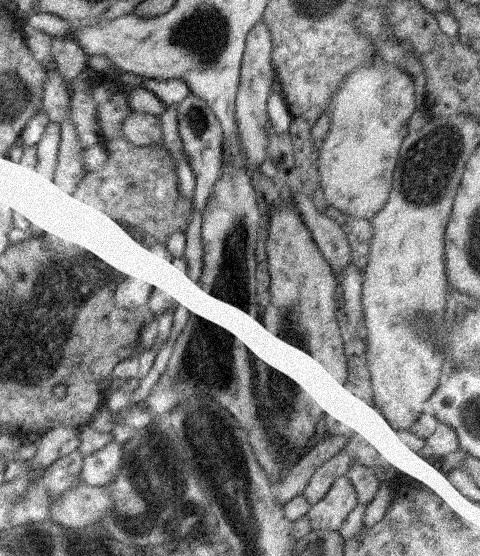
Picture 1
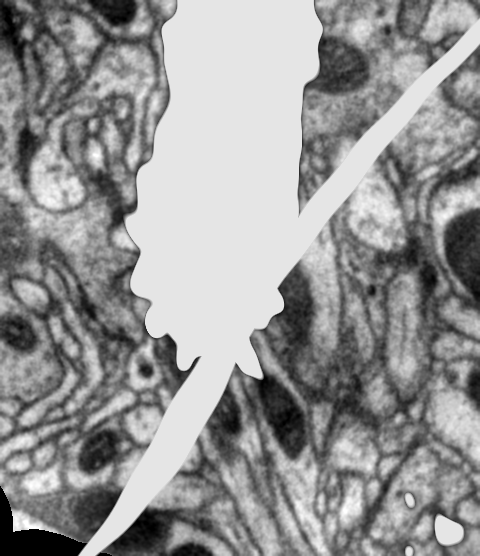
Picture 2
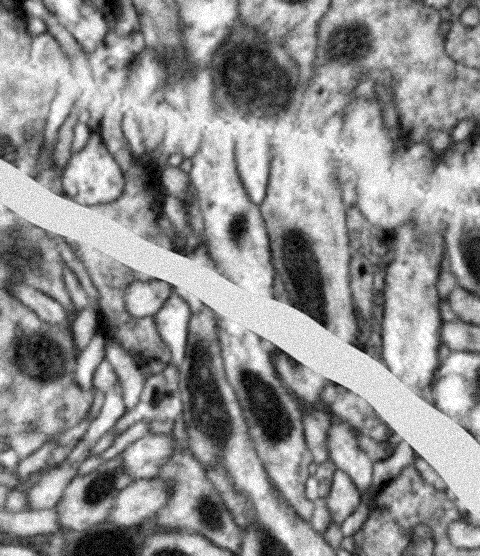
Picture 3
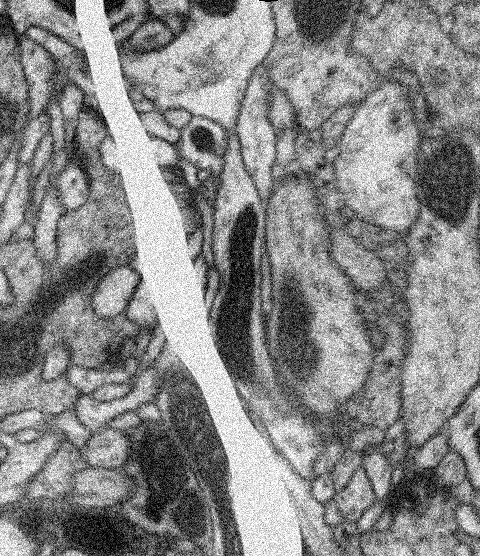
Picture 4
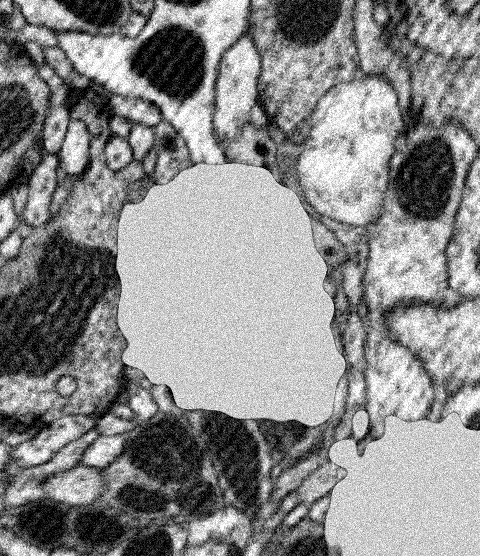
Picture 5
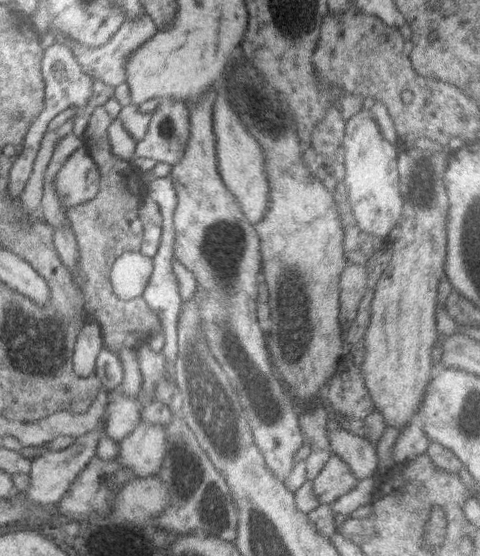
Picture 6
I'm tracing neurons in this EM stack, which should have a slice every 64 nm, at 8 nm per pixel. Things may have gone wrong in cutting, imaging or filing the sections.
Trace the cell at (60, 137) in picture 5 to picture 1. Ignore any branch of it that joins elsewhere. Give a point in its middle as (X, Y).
(57, 98)

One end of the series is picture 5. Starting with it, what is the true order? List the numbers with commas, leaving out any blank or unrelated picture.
5, 1, 4, 6, 3, 2

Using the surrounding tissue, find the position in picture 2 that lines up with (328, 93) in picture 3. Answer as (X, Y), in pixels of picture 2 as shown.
(311, 109)

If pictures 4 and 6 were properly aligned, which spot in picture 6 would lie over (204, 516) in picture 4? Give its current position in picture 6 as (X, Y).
(225, 505)

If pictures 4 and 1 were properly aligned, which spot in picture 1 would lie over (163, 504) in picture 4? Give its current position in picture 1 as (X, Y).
(157, 515)

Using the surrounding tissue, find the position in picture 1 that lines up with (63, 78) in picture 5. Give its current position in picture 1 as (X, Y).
(65, 60)

